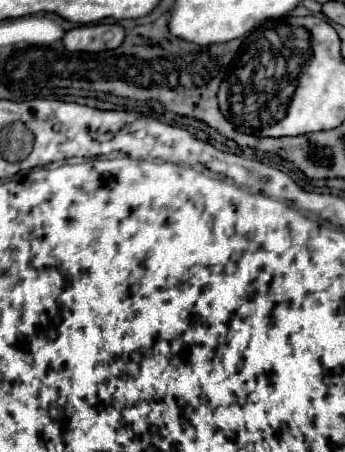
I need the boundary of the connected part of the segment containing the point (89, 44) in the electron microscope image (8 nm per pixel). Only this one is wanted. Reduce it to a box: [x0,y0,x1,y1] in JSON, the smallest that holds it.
[62,24,124,52]

